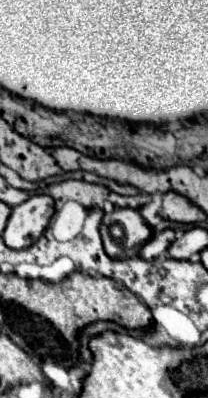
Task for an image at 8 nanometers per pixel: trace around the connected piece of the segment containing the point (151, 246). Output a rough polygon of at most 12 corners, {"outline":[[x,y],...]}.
{"outline":[[164,229],[154,233],[140,257],[154,261],[166,255],[168,245],[174,241],[174,231]]}

